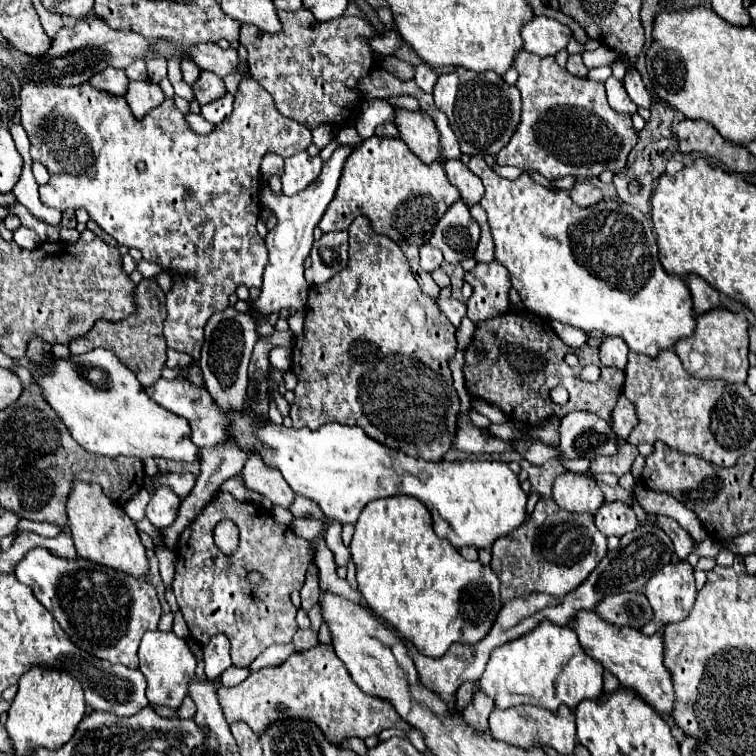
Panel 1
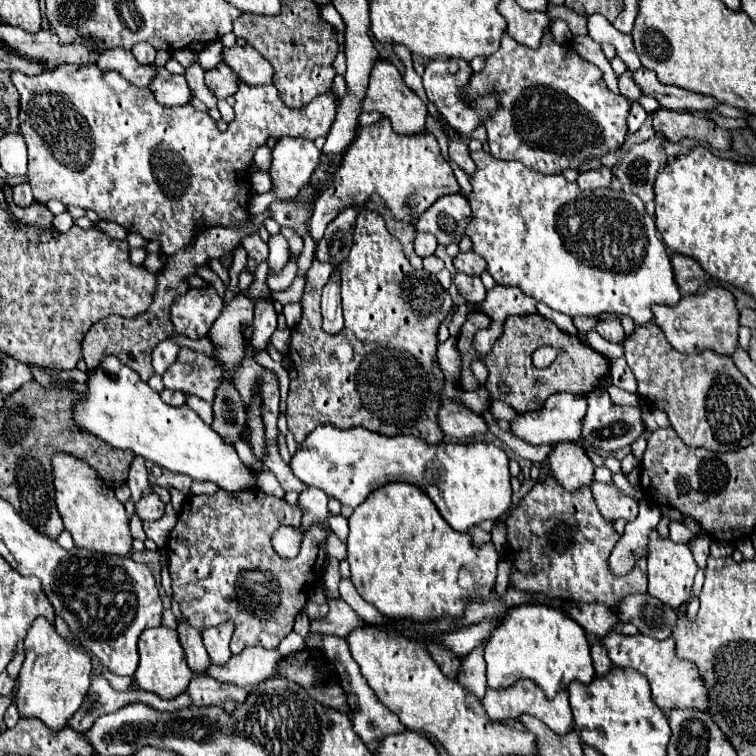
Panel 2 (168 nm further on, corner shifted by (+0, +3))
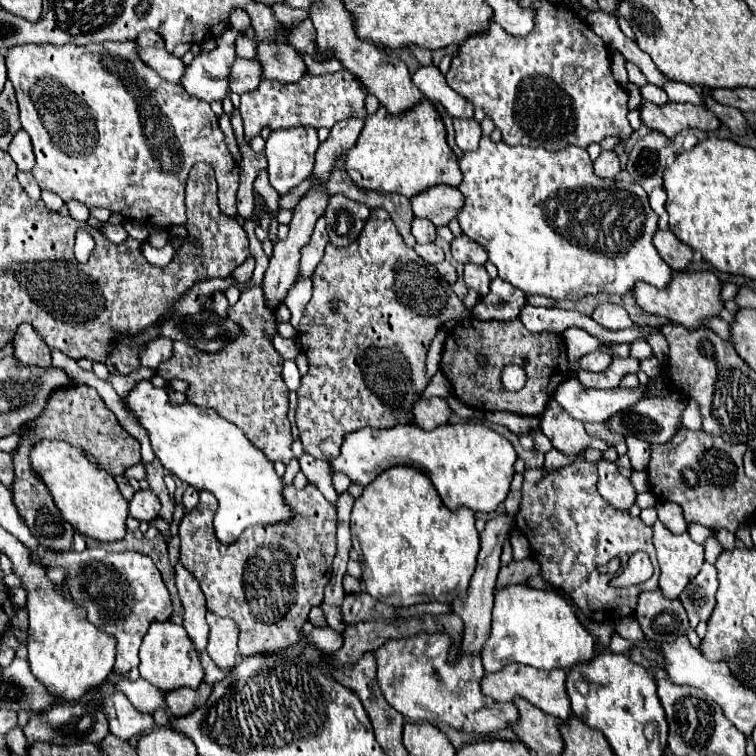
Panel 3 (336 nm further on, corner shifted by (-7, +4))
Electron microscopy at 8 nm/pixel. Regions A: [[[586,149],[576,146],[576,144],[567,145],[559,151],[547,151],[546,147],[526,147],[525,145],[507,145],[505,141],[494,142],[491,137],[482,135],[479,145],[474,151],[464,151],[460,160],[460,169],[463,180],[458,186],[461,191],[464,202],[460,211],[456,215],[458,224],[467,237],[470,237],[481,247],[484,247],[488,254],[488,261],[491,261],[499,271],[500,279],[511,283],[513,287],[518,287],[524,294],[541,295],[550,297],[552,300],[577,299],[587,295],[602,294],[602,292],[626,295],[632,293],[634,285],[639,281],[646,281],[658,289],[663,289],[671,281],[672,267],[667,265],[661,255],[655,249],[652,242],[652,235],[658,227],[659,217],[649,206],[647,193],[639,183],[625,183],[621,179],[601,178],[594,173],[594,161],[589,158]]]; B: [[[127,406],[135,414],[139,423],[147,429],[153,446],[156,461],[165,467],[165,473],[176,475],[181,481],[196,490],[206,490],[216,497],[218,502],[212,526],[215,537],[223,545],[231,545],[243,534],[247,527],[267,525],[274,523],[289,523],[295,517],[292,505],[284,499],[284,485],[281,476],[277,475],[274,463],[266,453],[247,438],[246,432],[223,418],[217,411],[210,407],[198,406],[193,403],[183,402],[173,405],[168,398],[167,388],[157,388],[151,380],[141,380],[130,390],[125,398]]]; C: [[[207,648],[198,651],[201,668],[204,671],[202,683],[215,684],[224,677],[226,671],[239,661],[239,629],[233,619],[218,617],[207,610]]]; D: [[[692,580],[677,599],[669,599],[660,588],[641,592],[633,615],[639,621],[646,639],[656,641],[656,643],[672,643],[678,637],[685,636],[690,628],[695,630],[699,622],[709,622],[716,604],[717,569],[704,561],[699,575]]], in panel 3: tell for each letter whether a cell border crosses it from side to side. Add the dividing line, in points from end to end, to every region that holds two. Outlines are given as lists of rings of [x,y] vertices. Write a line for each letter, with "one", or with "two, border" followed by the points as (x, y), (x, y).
A: one
B: one
C: two, border (206, 649), (208, 656), (225, 671)
D: two, border (678, 598), (685, 613), (690, 627)

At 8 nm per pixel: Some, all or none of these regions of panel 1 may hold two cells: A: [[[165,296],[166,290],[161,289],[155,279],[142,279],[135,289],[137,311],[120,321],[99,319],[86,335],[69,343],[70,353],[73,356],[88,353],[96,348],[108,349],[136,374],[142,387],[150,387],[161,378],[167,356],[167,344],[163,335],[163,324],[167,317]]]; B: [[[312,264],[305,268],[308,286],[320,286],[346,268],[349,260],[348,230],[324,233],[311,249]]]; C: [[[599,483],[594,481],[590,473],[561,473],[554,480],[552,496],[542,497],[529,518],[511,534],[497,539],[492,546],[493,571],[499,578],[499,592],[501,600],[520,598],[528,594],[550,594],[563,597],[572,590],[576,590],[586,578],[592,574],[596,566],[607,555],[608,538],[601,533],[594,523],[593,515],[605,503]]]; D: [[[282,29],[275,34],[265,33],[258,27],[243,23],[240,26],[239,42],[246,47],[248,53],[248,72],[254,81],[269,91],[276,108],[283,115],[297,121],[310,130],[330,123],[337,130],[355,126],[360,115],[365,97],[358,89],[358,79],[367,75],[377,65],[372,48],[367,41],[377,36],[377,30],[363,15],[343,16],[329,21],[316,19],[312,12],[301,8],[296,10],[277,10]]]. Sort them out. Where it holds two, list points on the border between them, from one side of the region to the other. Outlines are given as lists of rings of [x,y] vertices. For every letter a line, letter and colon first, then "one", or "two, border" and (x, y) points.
A: one
B: one
C: two, border (550, 497), (565, 510), (587, 510), (592, 515)
D: one

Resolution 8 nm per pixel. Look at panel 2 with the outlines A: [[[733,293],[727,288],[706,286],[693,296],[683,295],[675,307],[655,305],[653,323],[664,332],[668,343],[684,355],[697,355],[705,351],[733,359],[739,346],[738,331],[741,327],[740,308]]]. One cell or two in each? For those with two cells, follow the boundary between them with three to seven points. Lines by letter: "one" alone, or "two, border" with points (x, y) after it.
A: one

